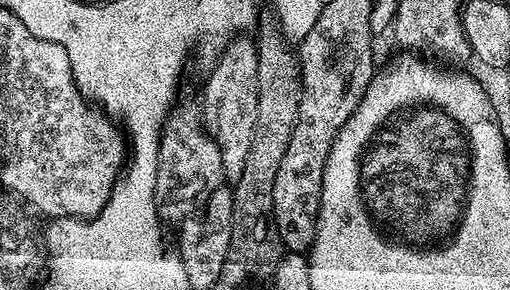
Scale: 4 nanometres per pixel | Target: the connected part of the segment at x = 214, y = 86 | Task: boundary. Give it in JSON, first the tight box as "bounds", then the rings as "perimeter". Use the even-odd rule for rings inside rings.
{"bounds":[201,34,257,181],"perimeter":[[[240,34],[218,53],[215,65],[203,84],[201,115],[204,125],[213,130],[213,139],[219,144],[223,174],[228,181],[241,178],[249,142],[253,142],[253,126],[257,126],[257,50],[250,35]]]}

